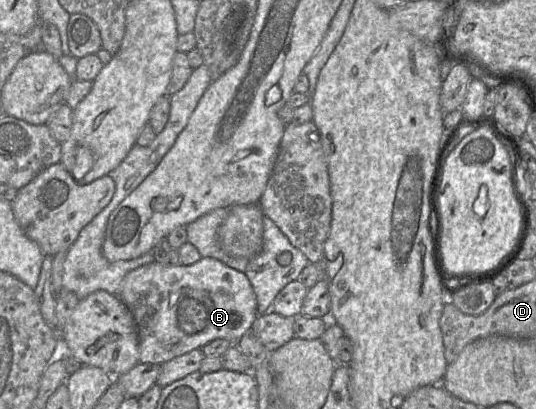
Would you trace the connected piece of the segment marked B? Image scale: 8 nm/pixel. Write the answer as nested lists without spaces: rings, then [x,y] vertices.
[[[211,257],[192,265],[153,262],[138,267],[123,278],[117,296],[134,318],[139,362],[147,364],[163,364],[216,339],[237,344],[259,316],[247,276]]]

